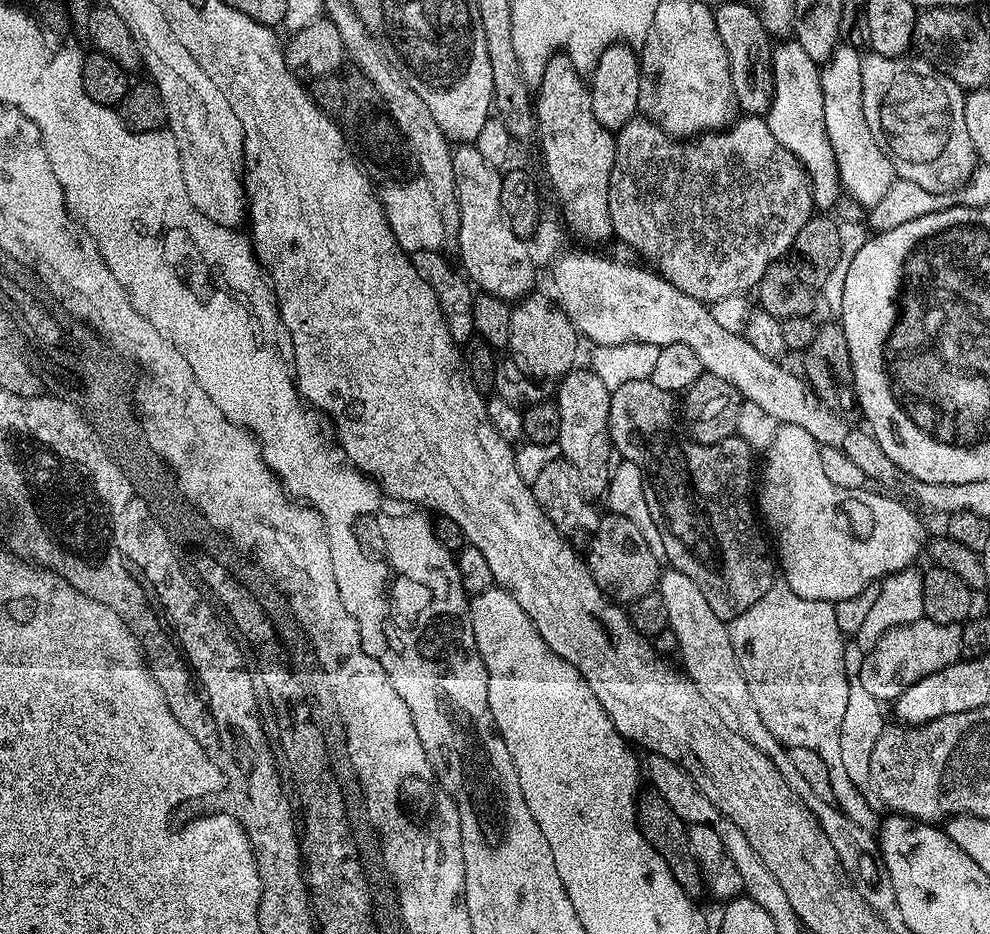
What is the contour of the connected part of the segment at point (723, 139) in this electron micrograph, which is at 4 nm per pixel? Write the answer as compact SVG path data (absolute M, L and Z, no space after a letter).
M744 114L723 130L706 132L695 138L677 138L659 128L653 120L637 118L626 122L626 126L615 133L615 137L614 166L608 179L608 205L615 239L625 240L630 247L649 256L653 260L651 263L665 280L696 300L713 302L712 300L728 300L743 292L751 293L769 266L789 255L794 238L798 238L798 230L802 230L802 226L806 226L806 222L814 215L811 186L803 165L774 138L764 116Z

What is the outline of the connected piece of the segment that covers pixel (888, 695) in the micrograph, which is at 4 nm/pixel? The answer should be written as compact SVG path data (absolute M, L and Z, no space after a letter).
M930 619L915 620L909 624L894 626L886 634L880 636L880 640L872 647L872 651L864 653L864 661L860 670L862 687L873 696L876 701L895 702L906 689L914 686L922 678L942 670L948 664L955 664L961 659L960 655L960 625L939 624Z

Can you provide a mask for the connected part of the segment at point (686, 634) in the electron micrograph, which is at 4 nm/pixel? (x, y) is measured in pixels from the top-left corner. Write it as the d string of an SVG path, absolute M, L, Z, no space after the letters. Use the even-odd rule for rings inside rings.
M675 570L665 571L659 577L658 591L662 602L666 602L668 627L678 638L678 656L679 659L684 659L683 671L694 682L694 686L698 686L698 694L702 694L702 698L706 698L706 702L714 706L718 718L722 718L722 722L726 722L730 730L742 734L742 738L749 740L758 751L766 754L766 758L774 762L790 790L794 790L797 798L820 820L822 830L826 838L830 838L830 846L834 846L840 863L847 868L857 865L860 859L873 851L873 833L856 826L846 814L840 812L835 803L818 798L818 794L814 794L814 790L806 786L802 774L798 774L798 770L795 769L789 749L779 744L774 734L770 734L770 730L766 730L762 718L758 718L754 698L750 698L750 686L746 686L746 678L736 661L728 624L720 620L718 614L714 614L714 610L710 610L710 602L702 598L702 590L698 590L696 583L686 578L686 574Z

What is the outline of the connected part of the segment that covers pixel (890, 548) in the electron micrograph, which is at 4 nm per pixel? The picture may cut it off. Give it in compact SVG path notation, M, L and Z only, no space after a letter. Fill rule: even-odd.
M780 424L762 456L764 485L758 488L758 508L763 523L768 523L776 535L776 548L780 551L778 568L784 571L783 583L794 590L798 598L835 602L854 598L854 594L862 594L862 590L873 587L884 577L913 567L920 552L922 556L925 551L926 539L923 522L903 504L903 499L891 500L883 496L888 495L883 491L868 492L867 487L846 490L842 486L834 486L822 470L821 447L804 425Z

